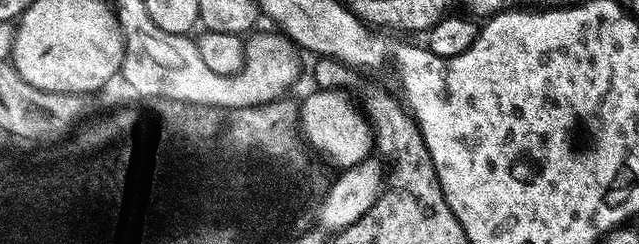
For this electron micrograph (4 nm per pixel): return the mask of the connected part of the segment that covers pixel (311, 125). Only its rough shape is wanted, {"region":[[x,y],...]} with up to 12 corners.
{"region":[[340,90],[300,100],[300,134],[337,169],[374,146],[364,114]]}

